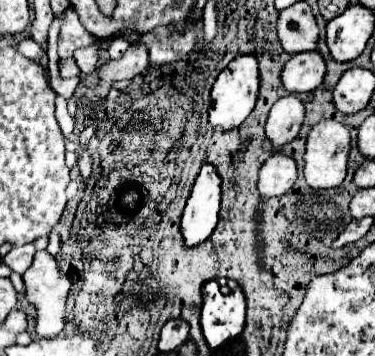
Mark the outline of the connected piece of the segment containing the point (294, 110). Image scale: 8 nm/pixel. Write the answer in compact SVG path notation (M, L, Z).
M286 95L274 103L266 121L266 135L274 147L282 147L298 137L304 113L306 109L298 95Z

